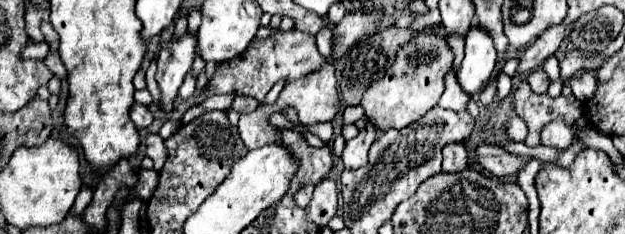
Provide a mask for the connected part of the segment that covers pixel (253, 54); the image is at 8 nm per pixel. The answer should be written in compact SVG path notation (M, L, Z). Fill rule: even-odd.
M280 30L276 34L270 34L266 40L252 40L242 56L216 66L216 72L210 78L208 88L206 88L208 94L196 96L196 104L202 104L212 94L238 94L238 96L244 94L244 96L256 98L262 104L270 88L280 78L296 80L304 74L318 70L322 64L326 64L326 60L318 54L312 34L306 34L300 30L288 30L288 32Z

